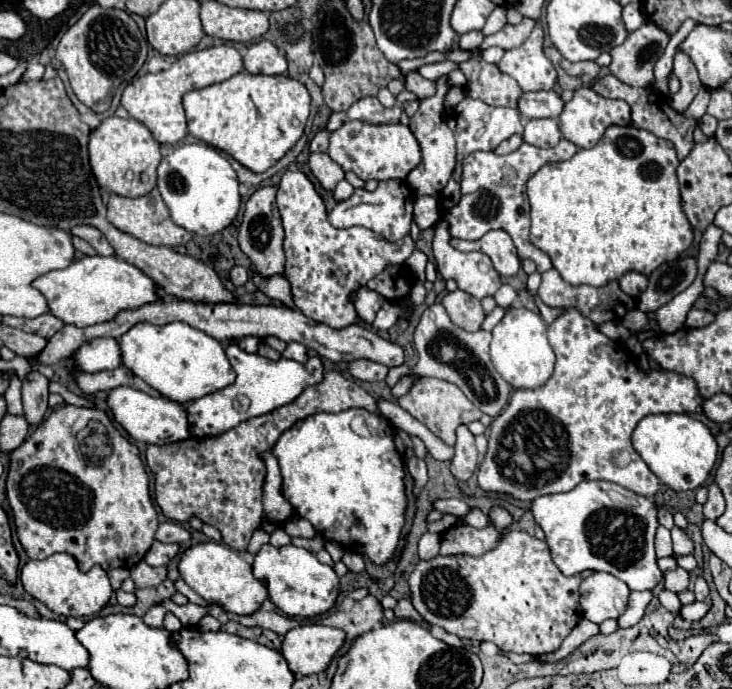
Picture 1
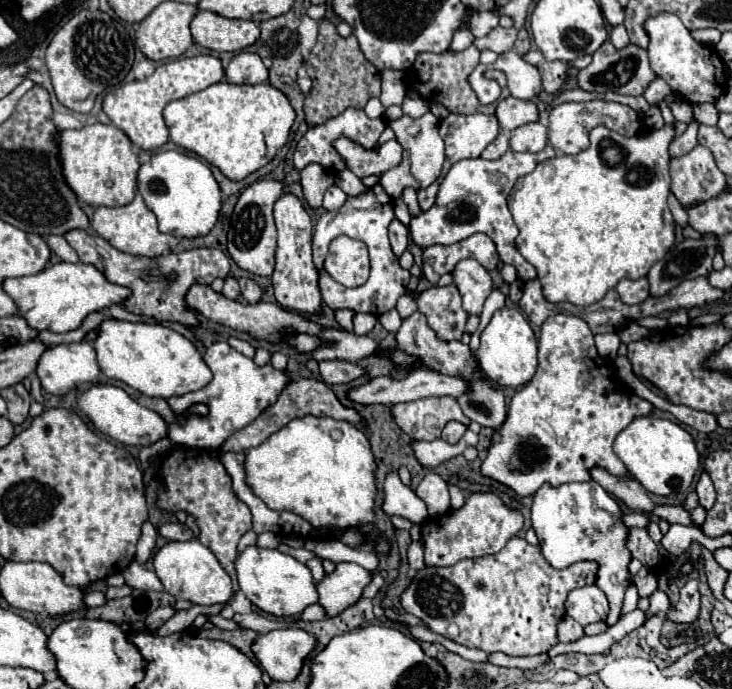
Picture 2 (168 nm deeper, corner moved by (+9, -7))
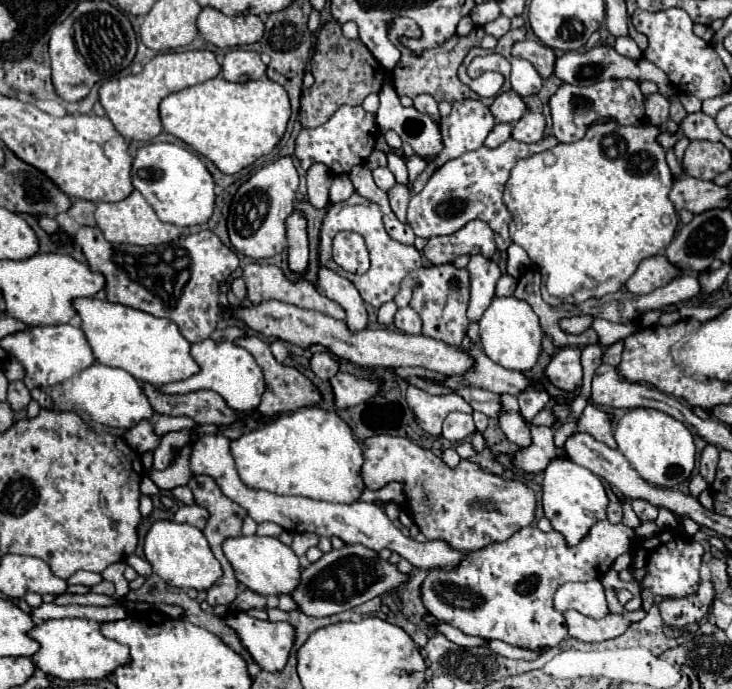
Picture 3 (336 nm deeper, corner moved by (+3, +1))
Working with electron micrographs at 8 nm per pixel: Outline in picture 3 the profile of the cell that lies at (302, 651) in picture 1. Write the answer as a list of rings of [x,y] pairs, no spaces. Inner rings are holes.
[[[231,612],[227,614],[225,620],[231,622],[235,630],[239,630],[239,636],[243,638],[243,646],[247,646],[247,650],[251,652],[251,656],[263,670],[279,672],[285,668],[289,660],[289,650],[295,644],[295,628],[289,622],[263,622],[263,620],[247,616],[245,612]]]

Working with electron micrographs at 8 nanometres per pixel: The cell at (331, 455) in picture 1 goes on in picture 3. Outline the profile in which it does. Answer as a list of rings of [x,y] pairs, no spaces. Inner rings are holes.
[[[319,406],[283,414],[253,432],[245,432],[231,442],[231,452],[237,472],[249,488],[337,504],[353,504],[365,490],[361,478],[363,450],[353,438],[353,430],[337,412]]]

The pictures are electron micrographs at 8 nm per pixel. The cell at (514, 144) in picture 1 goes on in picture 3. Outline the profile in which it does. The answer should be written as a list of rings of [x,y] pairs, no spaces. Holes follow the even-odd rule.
[[[499,122],[499,124],[489,132],[489,136],[487,136],[487,140],[485,140],[485,146],[487,146],[487,148],[497,148],[497,146],[501,146],[505,140],[509,140],[509,138],[511,138],[511,124]]]

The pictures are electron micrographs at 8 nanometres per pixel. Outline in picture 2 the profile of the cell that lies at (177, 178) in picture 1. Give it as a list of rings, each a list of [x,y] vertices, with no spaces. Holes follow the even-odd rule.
[[[169,150],[153,154],[137,172],[137,190],[149,210],[157,216],[159,230],[177,238],[205,236],[217,222],[221,210],[221,190],[209,166],[185,152]]]

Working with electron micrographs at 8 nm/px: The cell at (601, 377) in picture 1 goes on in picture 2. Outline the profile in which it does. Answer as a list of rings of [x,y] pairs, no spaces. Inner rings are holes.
[[[555,314],[541,326],[537,372],[511,398],[507,420],[497,430],[487,458],[483,460],[481,472],[513,488],[519,496],[535,494],[543,486],[543,482],[549,482],[551,486],[561,486],[567,482],[587,482],[591,480],[589,470],[593,466],[601,466],[615,476],[623,476],[627,474],[627,470],[613,452],[613,440],[633,418],[647,416],[651,414],[651,410],[653,406],[647,400],[617,386],[615,370],[609,362],[599,358],[593,342],[593,332],[589,330],[587,322],[579,316]]]

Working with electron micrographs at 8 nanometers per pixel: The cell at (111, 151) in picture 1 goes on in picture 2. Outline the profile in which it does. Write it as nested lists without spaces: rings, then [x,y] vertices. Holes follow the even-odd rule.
[[[95,122],[79,130],[59,130],[57,146],[61,150],[61,168],[65,182],[77,194],[79,202],[89,206],[125,206],[137,190],[137,152],[125,132],[113,124]]]

